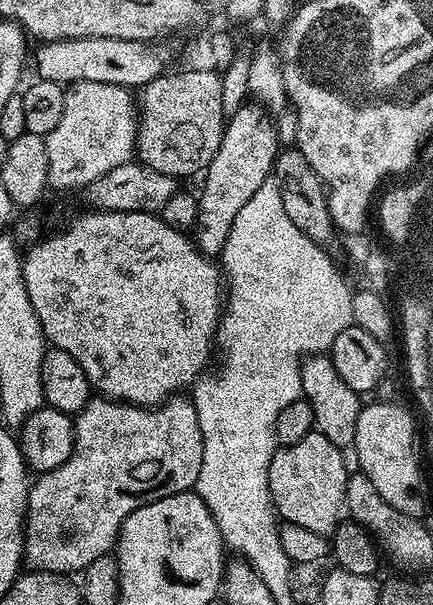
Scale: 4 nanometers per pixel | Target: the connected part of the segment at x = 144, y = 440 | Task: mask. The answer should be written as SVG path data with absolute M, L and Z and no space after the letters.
M101 395L91 396L90 401L83 407L82 412L73 418L74 422L74 450L72 455L60 467L47 473L39 473L33 478L28 503L26 504L26 542L22 548L24 561L31 570L40 573L61 573L63 575L81 574L89 565L96 563L96 559L107 556L118 544L118 532L128 515L156 499L164 499L168 495L176 495L193 490L196 479L200 475L200 467L204 463L204 439L200 431L200 423L196 415L193 400L186 395L175 395L169 401L163 401L157 407L143 407L128 405L124 401L111 401Z

